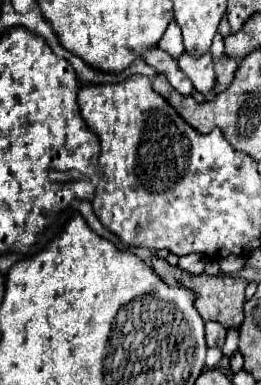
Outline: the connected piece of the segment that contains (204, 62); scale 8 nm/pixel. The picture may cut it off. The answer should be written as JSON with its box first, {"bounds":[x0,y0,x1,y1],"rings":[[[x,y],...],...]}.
{"bounds":[177,50,215,94],"rings":[[[187,50],[177,58],[181,70],[191,78],[195,90],[201,94],[207,94],[215,84],[215,72],[213,72],[213,58],[211,54],[203,54],[199,58],[191,56]]]}

